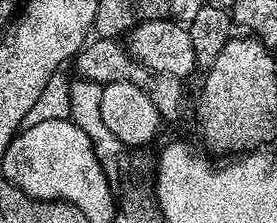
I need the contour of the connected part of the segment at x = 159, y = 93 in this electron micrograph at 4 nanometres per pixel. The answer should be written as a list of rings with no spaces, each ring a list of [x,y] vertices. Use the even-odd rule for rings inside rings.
[[[91,39],[78,51],[78,55],[72,61],[72,67],[78,71],[77,75],[81,79],[93,84],[105,86],[112,82],[128,82],[132,86],[140,86],[140,90],[147,92],[154,105],[158,107],[159,117],[166,119],[167,116],[170,120],[178,120],[186,108],[186,88],[182,85],[185,83],[172,74],[160,74],[156,70],[148,70],[131,58],[118,40]]]

